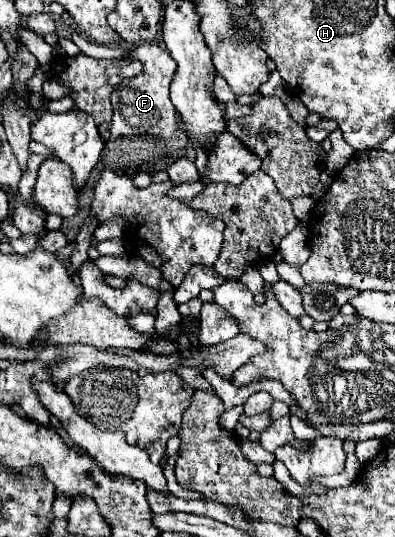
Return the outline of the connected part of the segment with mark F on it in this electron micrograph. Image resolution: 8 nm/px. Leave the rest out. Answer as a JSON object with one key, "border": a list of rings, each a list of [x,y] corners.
{"border":[[[143,43],[133,47],[125,59],[141,61],[143,71],[119,83],[111,95],[111,103],[113,103],[111,137],[123,137],[123,135],[171,137],[177,131],[177,111],[169,101],[169,83],[175,73],[173,57],[169,55],[167,49],[161,49],[155,43]]]}

